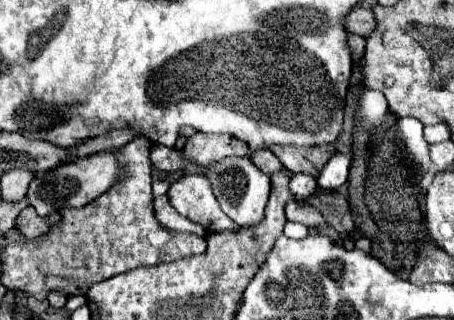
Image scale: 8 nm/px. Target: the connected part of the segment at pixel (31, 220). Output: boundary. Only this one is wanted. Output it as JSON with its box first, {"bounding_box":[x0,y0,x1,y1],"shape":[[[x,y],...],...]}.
{"bounding_box":[16,206,60,240],"shape":[[[32,206],[24,208],[20,212],[20,216],[16,218],[16,228],[28,238],[28,240],[36,240],[40,236],[44,236],[54,224],[60,222],[60,212],[54,212],[50,214],[50,218],[42,218],[36,214],[36,210]]]}

